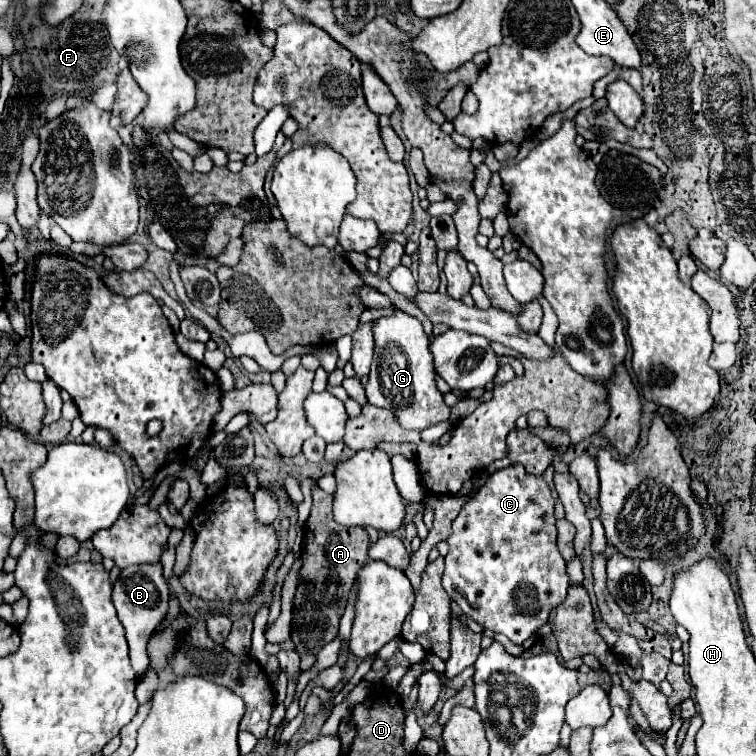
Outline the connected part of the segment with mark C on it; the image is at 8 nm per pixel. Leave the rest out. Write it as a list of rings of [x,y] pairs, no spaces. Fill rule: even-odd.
[[[510,464],[486,480],[452,522],[442,584],[466,616],[474,618],[482,628],[508,636],[514,644],[522,644],[548,622],[552,608],[566,598],[570,582],[566,562],[556,548],[554,498],[542,476],[528,474],[522,464]]]

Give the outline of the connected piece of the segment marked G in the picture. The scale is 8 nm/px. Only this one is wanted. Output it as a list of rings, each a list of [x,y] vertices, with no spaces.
[[[404,312],[384,316],[374,322],[374,362],[366,384],[366,398],[378,408],[396,412],[402,428],[422,432],[438,422],[446,422],[450,406],[444,404],[442,392],[436,386],[436,372],[432,354],[428,350],[430,336],[424,332],[422,322]]]

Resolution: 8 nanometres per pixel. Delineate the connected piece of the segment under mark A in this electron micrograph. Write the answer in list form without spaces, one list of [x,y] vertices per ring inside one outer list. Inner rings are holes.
[[[312,490],[312,512],[304,526],[306,556],[300,572],[300,584],[294,598],[292,642],[298,654],[316,656],[322,646],[334,640],[338,634],[338,622],[344,614],[348,592],[368,558],[368,532],[364,528],[346,528],[332,520],[332,496],[320,490]]]

